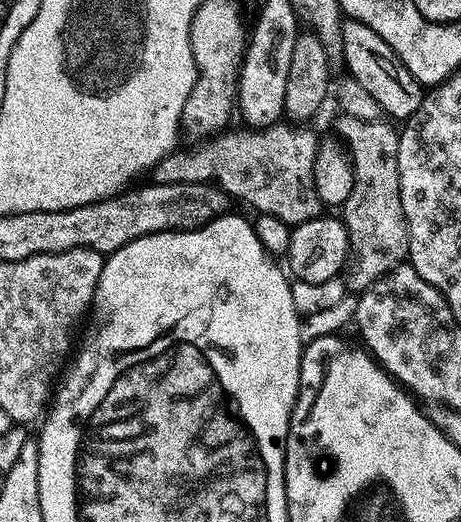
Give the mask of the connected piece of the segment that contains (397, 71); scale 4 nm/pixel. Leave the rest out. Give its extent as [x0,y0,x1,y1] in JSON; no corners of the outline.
[341,18,425,121]

